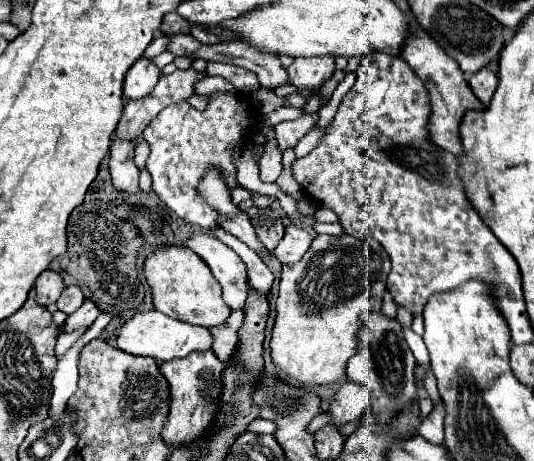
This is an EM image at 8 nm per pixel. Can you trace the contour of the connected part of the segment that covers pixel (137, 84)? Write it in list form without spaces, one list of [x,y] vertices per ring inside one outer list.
[[[138,58],[132,68],[128,70],[126,74],[126,80],[124,80],[124,98],[130,100],[130,98],[144,98],[146,94],[150,94],[156,86],[160,78],[160,70],[158,66],[148,60],[148,58]]]

